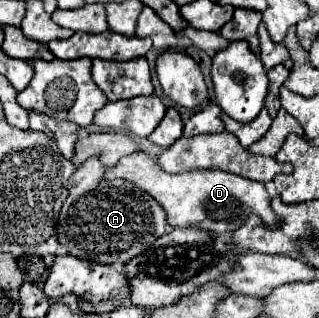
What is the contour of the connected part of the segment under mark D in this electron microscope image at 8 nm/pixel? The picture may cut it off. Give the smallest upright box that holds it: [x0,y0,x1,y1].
[106,151,276,233]

